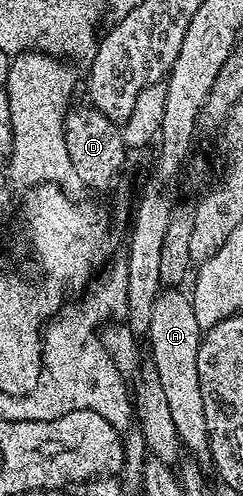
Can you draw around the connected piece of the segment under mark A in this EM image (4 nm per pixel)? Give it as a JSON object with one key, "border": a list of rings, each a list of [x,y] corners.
{"border":[[[177,288],[162,289],[151,308],[151,324],[147,341],[153,353],[151,365],[159,376],[159,384],[163,384],[163,393],[167,396],[167,405],[173,417],[177,435],[182,447],[198,462],[205,464],[210,461],[209,437],[207,436],[207,415],[203,412],[203,392],[199,392],[199,348],[203,332],[199,328],[199,320],[195,320],[195,308],[188,293],[180,294]]]}

